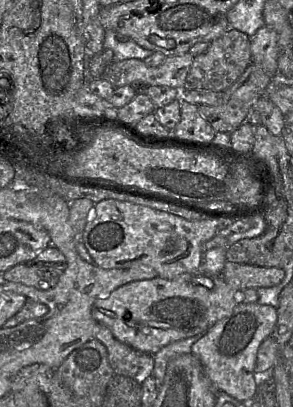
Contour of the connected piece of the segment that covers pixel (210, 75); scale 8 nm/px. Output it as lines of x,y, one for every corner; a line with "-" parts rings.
229,29
210,42
208,49
193,58
183,90
211,90
223,92
230,87
251,63
250,37
238,30

